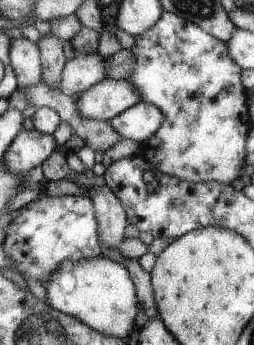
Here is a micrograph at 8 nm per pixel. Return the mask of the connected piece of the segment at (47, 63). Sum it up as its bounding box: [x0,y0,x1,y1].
[37,35,67,90]

